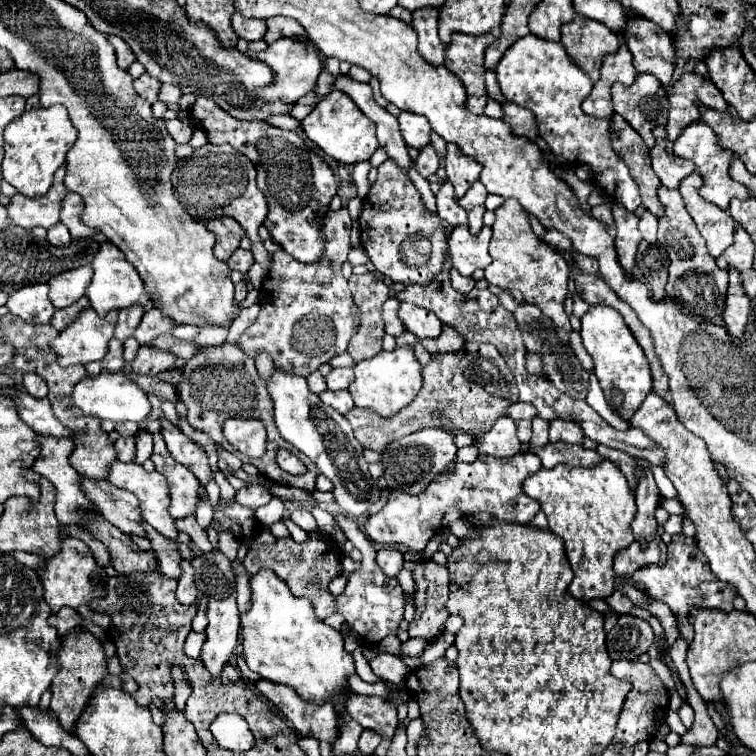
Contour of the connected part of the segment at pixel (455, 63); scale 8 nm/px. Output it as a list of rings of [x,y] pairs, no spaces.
[[[455,32],[451,42],[445,48],[445,66],[465,84],[467,90],[467,108],[475,114],[483,114],[487,102],[487,90],[483,80],[483,52],[489,44],[495,42],[493,34],[467,36]]]

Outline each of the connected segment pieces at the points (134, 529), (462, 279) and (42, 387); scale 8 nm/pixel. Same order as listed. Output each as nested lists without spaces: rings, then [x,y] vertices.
[[[81,476],[83,492],[87,494],[89,502],[95,506],[97,512],[101,512],[113,526],[123,530],[125,534],[139,534],[143,536],[141,526],[141,514],[139,514],[139,502],[135,494],[111,486],[103,480],[89,480]]]
[[[451,270],[451,284],[457,292],[471,292],[475,286],[475,280],[471,276],[461,276],[459,270]]]
[[[25,374],[23,376],[23,388],[33,398],[45,398],[47,396],[47,384],[45,384],[45,380],[39,378],[39,376],[35,376],[35,374]]]

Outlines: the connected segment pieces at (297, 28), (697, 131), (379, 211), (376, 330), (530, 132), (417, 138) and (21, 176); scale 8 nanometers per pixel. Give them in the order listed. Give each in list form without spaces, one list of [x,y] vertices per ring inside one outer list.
[[[273,16],[273,18],[267,18],[267,32],[265,32],[265,42],[271,44],[275,42],[277,38],[281,36],[289,36],[289,38],[301,38],[305,40],[305,30],[303,26],[293,20],[293,18],[285,18],[285,16]]]
[[[699,122],[699,124],[687,126],[687,130],[683,130],[683,134],[677,138],[677,142],[675,142],[675,146],[673,146],[673,152],[675,152],[679,158],[689,158],[689,160],[695,162],[695,166],[697,166],[701,178],[703,178],[703,186],[701,186],[699,194],[701,194],[705,200],[717,204],[721,210],[727,210],[727,208],[729,208],[731,198],[747,200],[747,198],[751,196],[749,190],[747,190],[747,186],[735,182],[735,180],[729,176],[729,168],[731,168],[731,162],[733,162],[735,154],[733,154],[731,150],[723,148],[723,146],[717,142],[715,132],[713,132],[707,124]]]
[[[385,160],[379,166],[379,176],[363,200],[361,212],[361,246],[367,246],[377,272],[401,286],[425,286],[441,272],[445,256],[445,234],[435,216],[431,216],[409,178],[399,174],[395,162]]]
[[[372,272],[363,276],[351,276],[349,288],[355,304],[361,311],[361,325],[357,334],[349,342],[349,354],[355,362],[371,358],[381,350],[383,322],[381,322],[381,304],[389,298],[389,286],[385,280],[377,278]]]
[[[509,100],[501,102],[503,108],[503,122],[507,122],[511,126],[511,132],[517,136],[525,136],[529,140],[537,138],[537,130],[535,130],[535,120],[533,114],[527,108],[521,108]]]
[[[401,112],[399,126],[401,126],[401,134],[403,134],[407,146],[423,148],[423,146],[429,144],[431,126],[429,126],[425,116],[419,116],[419,114],[413,114],[413,112]]]
[[[63,106],[33,108],[23,112],[5,130],[5,158],[1,164],[3,178],[21,194],[29,198],[45,196],[51,188],[53,174],[63,166],[67,150],[75,142],[75,128]]]

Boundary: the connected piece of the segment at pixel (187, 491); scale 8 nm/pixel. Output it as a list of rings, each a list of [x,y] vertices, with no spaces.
[[[153,434],[153,442],[155,446],[151,460],[155,464],[155,470],[167,478],[167,486],[169,486],[169,498],[171,498],[169,514],[173,518],[183,518],[193,514],[199,496],[197,492],[201,488],[199,480],[195,478],[195,474],[191,474],[189,468],[181,466],[171,458],[161,434]]]

